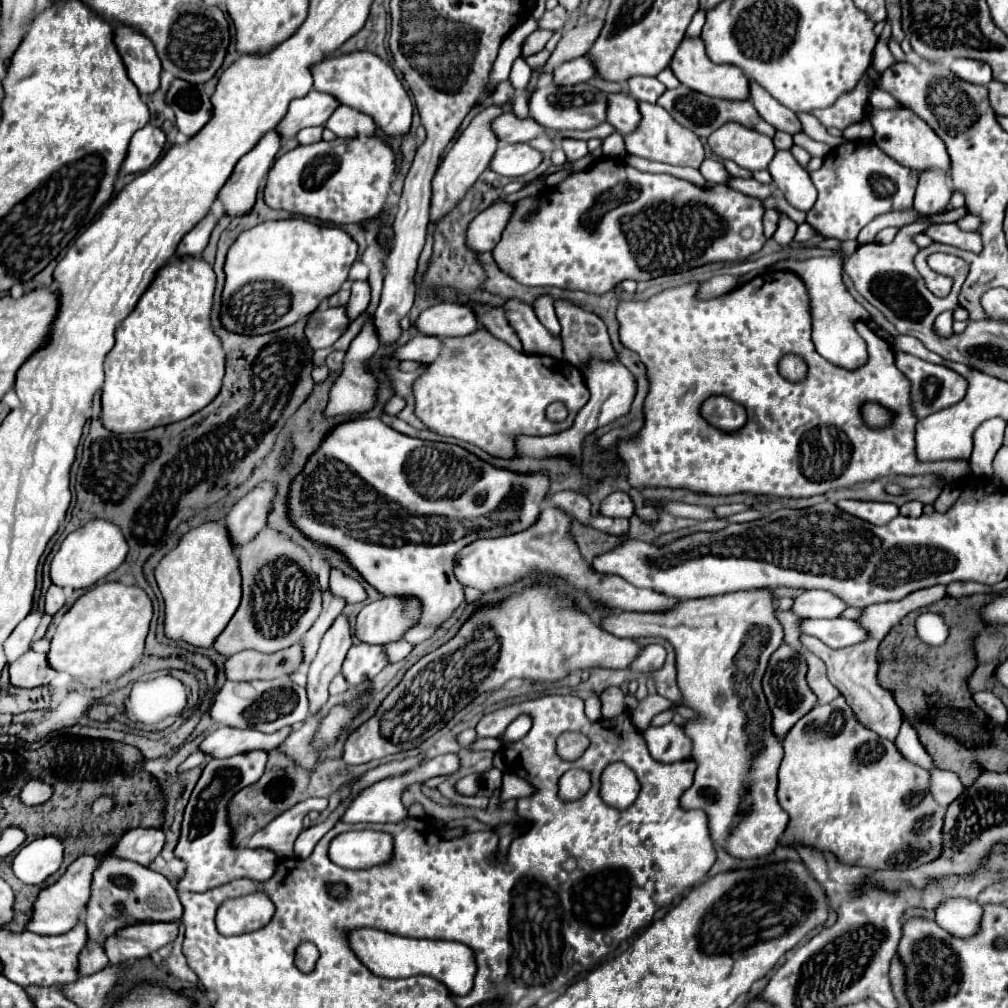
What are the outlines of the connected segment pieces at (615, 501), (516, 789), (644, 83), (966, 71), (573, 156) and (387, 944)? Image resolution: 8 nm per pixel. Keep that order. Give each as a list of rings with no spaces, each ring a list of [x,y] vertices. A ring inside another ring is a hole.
[[[614,492],[614,494],[610,494],[610,496],[602,502],[600,512],[602,512],[604,516],[612,516],[612,518],[616,518],[616,516],[628,518],[628,516],[634,512],[634,504],[632,504],[632,500],[630,500],[628,494]]]
[[[506,772],[504,774],[504,782],[502,782],[502,788],[500,788],[500,802],[506,802],[510,798],[528,798],[536,792],[536,788],[532,784],[528,784],[524,778],[512,774],[512,772]]]
[[[634,76],[632,80],[628,80],[628,86],[634,98],[650,104],[656,104],[656,100],[666,90],[666,86],[658,78],[644,78],[644,76]]]
[[[954,60],[950,70],[956,78],[970,84],[986,86],[992,80],[992,70],[988,68],[988,64],[978,62],[978,60]]]
[[[562,138],[560,148],[566,152],[568,160],[578,160],[578,158],[582,158],[582,156],[586,156],[586,154],[588,154],[588,148],[586,148],[586,142],[584,142],[584,140]]]
[[[374,928],[354,930],[348,934],[348,940],[356,956],[378,976],[384,976],[384,978],[408,978],[416,974],[432,976],[456,996],[468,994],[474,984],[474,974],[476,974],[474,952],[460,942],[414,940],[414,938],[388,934]]]

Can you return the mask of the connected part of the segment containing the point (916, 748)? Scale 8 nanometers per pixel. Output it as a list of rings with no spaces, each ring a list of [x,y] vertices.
[[[902,724],[900,734],[898,734],[898,738],[894,740],[894,744],[896,744],[898,752],[900,752],[906,760],[916,762],[916,764],[922,766],[922,768],[932,768],[932,760],[930,760],[930,756],[924,752],[922,744],[916,740],[916,732],[912,732],[912,726],[910,726],[910,724]]]

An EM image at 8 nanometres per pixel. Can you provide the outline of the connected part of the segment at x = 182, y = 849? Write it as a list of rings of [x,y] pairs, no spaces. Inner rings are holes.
[[[252,750],[230,758],[212,758],[206,764],[184,810],[180,838],[174,848],[174,856],[186,864],[186,872],[176,882],[180,890],[206,892],[238,878],[250,878],[256,882],[266,882],[272,878],[274,868],[278,864],[278,856],[268,848],[234,846],[232,826],[228,824],[228,802],[238,790],[260,780],[266,760],[266,752]]]

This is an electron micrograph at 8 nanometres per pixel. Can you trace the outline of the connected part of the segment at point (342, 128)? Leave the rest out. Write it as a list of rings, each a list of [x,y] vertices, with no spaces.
[[[338,106],[336,112],[328,118],[326,126],[338,136],[338,138],[370,138],[376,134],[376,126],[372,124],[372,120],[368,120],[368,116],[364,116],[362,112],[358,114],[354,108],[344,108]]]

